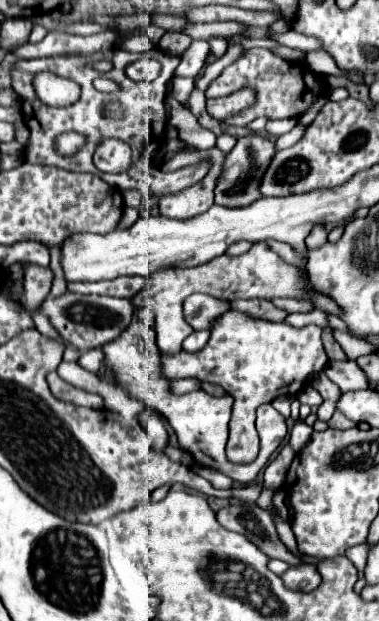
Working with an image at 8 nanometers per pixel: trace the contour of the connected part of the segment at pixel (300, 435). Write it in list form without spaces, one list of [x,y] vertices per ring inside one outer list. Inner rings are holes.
[[[298,420],[296,424],[294,424],[294,428],[290,430],[290,444],[292,444],[292,448],[298,452],[308,440],[310,440],[310,434],[312,434],[314,430],[312,430],[312,426],[308,426],[308,424],[304,424],[302,420]]]

